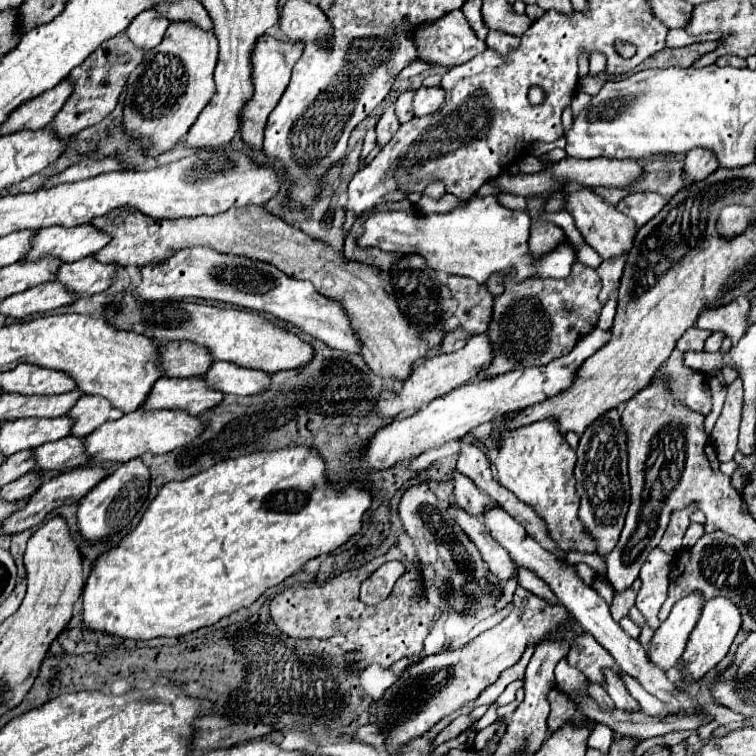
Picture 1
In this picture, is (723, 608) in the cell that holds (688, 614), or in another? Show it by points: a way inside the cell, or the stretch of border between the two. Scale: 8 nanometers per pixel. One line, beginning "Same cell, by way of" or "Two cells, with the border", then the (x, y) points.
Two cells, with the border (681, 659), (686, 649), (687, 639), (698, 623), (705, 601)

